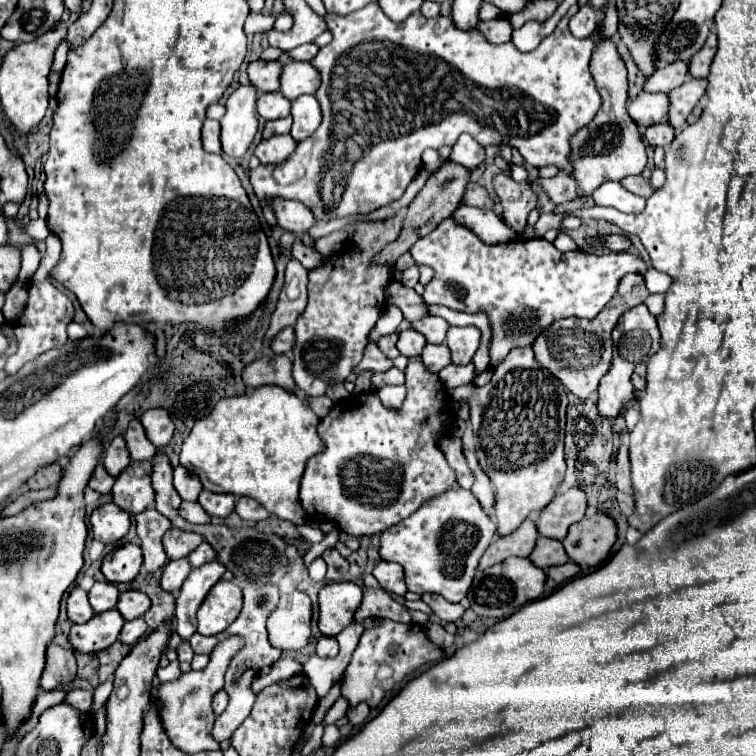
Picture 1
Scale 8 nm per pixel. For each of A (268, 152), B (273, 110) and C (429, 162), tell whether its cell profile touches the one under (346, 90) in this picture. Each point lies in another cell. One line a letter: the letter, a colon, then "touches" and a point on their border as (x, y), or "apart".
A: touches (281, 160)
B: apart
C: touches (422, 154)

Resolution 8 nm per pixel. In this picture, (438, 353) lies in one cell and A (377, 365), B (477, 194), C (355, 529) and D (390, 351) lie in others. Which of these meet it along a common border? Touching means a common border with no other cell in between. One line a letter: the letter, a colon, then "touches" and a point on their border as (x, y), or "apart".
A: apart
B: apart
C: touches (426, 367)
D: apart

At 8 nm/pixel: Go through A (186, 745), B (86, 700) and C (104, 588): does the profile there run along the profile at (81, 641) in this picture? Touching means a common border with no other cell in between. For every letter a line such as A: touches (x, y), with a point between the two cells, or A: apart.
A: apart
B: apart
C: touches (105, 611)

